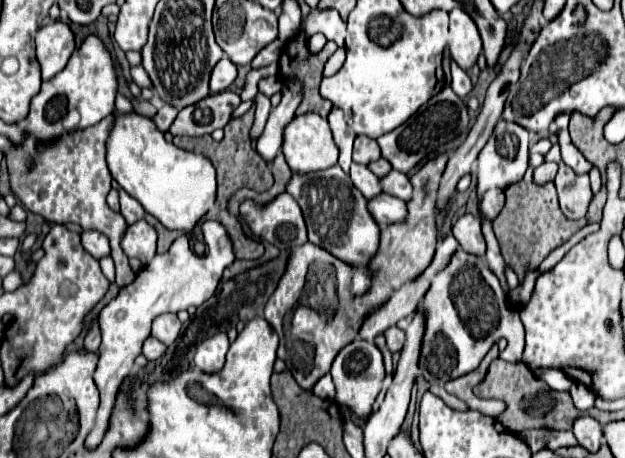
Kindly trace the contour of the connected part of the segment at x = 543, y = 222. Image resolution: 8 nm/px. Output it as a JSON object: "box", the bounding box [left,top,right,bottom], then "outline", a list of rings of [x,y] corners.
{"box":[492,170,606,282],"outline":[[[528,170],[528,174],[520,182],[506,188],[506,206],[500,212],[500,216],[492,222],[492,228],[496,232],[496,238],[498,238],[506,264],[518,274],[520,282],[524,282],[524,270],[536,270],[554,248],[564,244],[582,226],[586,226],[590,222],[600,222],[604,204],[606,204],[606,186],[604,186],[604,190],[594,194],[588,214],[582,220],[568,220],[560,212],[554,184],[548,182],[544,186],[536,186],[532,182],[532,170]]]}

